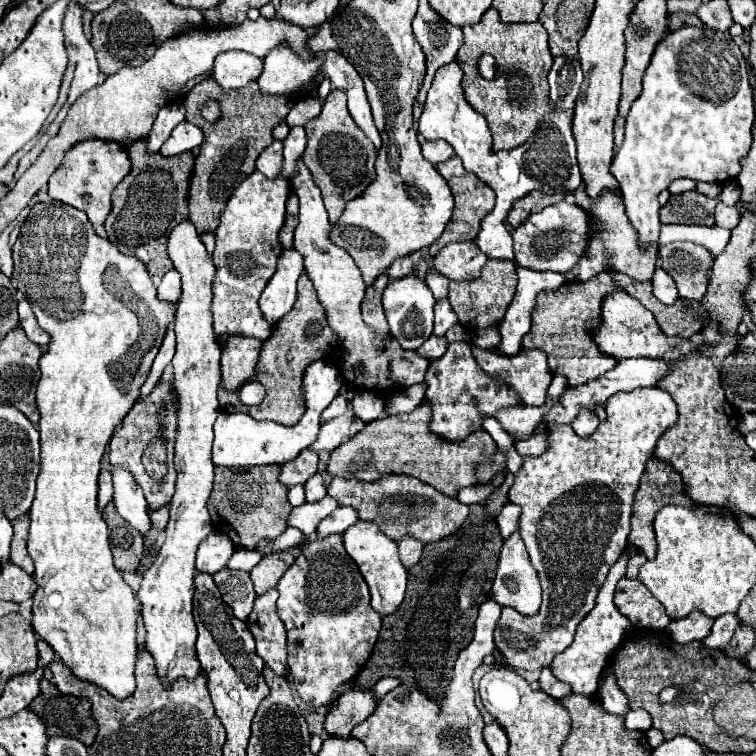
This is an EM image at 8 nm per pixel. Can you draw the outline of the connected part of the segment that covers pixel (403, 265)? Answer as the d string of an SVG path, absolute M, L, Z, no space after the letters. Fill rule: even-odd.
M403 256L403 258L395 260L395 262L389 266L389 270L387 270L389 280L399 280L399 278L411 274L411 272L413 272L413 262L411 262L409 256Z

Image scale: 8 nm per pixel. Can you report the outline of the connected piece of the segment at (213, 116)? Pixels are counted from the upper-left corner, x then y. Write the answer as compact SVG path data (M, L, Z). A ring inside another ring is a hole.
M207 100L201 108L201 114L203 118L209 122L209 124L215 124L215 120L221 118L221 106L219 106L219 100Z

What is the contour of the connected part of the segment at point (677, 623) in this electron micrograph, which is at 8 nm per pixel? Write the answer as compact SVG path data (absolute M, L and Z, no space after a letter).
M693 612L687 618L681 620L673 620L667 626L667 632L671 634L671 638L679 644L689 644L693 640L703 640L709 632L711 632L713 620L707 618L703 612Z

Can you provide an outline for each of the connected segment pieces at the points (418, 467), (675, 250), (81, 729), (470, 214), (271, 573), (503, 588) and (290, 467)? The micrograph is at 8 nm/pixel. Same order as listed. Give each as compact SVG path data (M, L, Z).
M427 400L409 414L395 414L369 422L361 432L357 432L343 446L331 452L327 470L331 476L357 478L365 482L379 480L383 474L405 474L431 484L447 496L457 496L461 488L477 484L475 462L479 462L483 454L491 454L491 450L497 450L497 444L483 428L473 430L463 442L447 442L431 434L429 422L431 404L427 404Z
M671 242L659 246L661 268L671 274L679 296L701 300L707 292L707 268L713 256L693 242Z
M41 680L41 694L29 706L47 726L47 736L73 736L91 746L97 736L97 722L91 718L91 702L87 698L65 696L47 680Z
M457 156L449 158L447 162L439 164L437 166L439 174L447 180L447 184L451 186L451 192L453 192L453 198L455 198L455 210L453 210L453 218L447 222L443 234L429 246L429 254L431 256L437 256L439 250L451 242L471 242L475 240L475 236L479 234L479 228L481 228L481 220L493 210L495 206L495 192L485 184L481 182L475 174L467 172L463 168L463 164L459 162Z
M279 552L271 556L263 556L261 562L251 570L251 580L255 584L257 596L265 594L267 590L275 588L281 574L295 562L291 552Z
M513 532L501 548L499 554L499 562L497 562L497 576L493 581L490 597L503 607L511 606L515 610L519 610L521 614L535 614L539 610L541 604L541 586L539 586L539 578L535 568L531 566L529 554L523 546L523 540L517 532Z
M311 448L303 450L299 454L299 458L295 458L295 460L291 460L291 462L281 466L279 482L283 482L285 486L305 484L317 472L317 462L319 462L317 452L313 452Z

